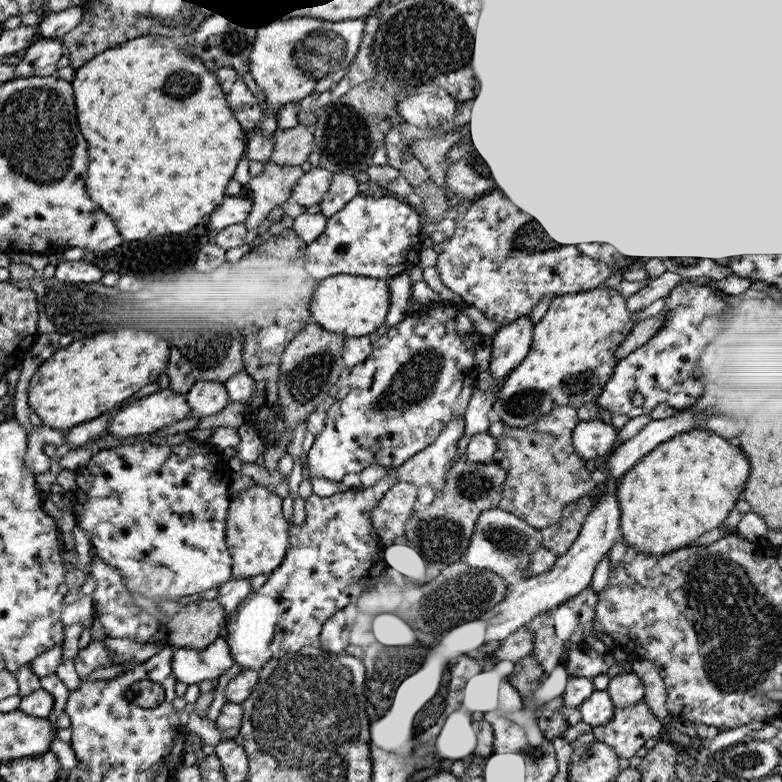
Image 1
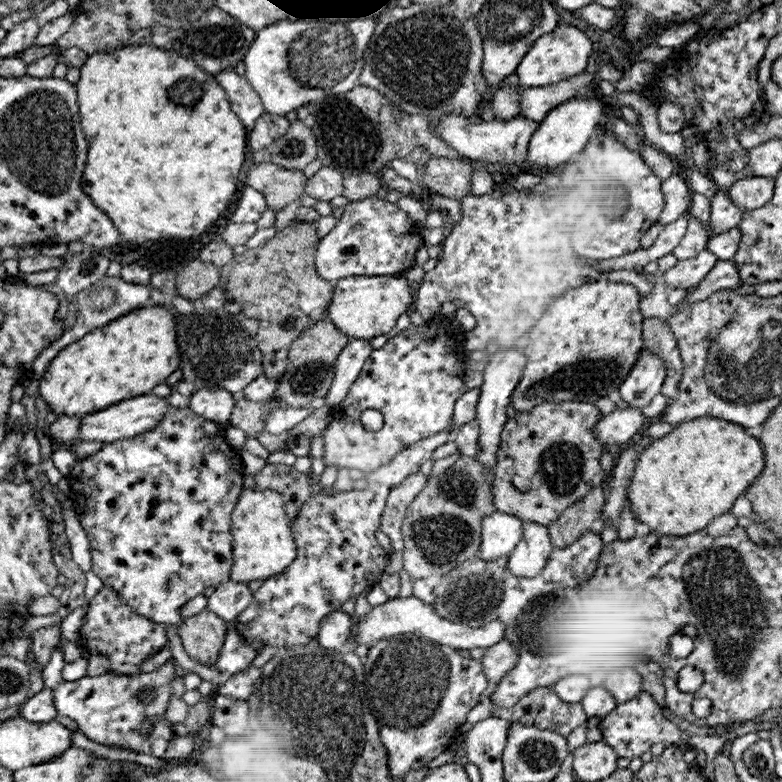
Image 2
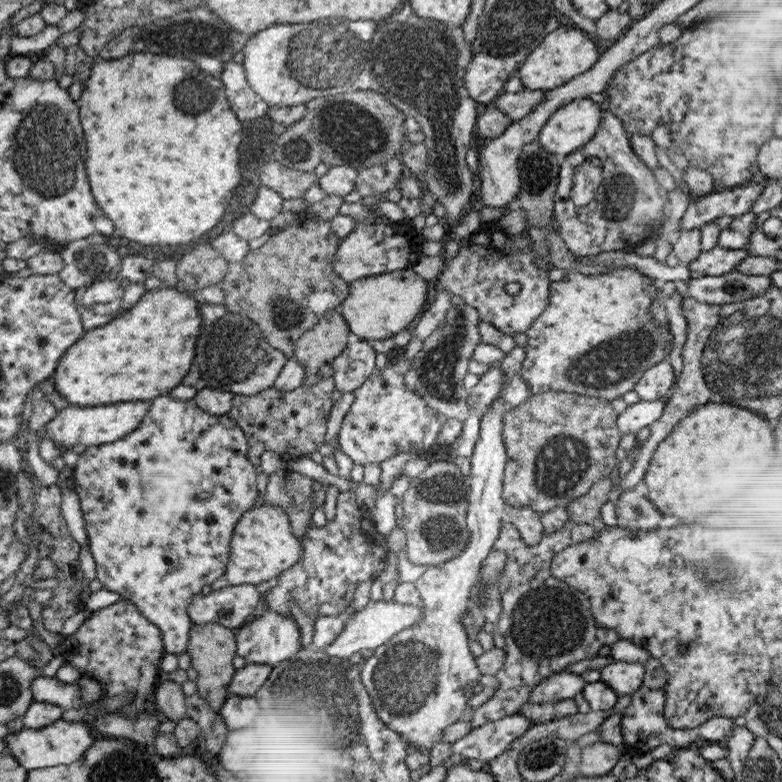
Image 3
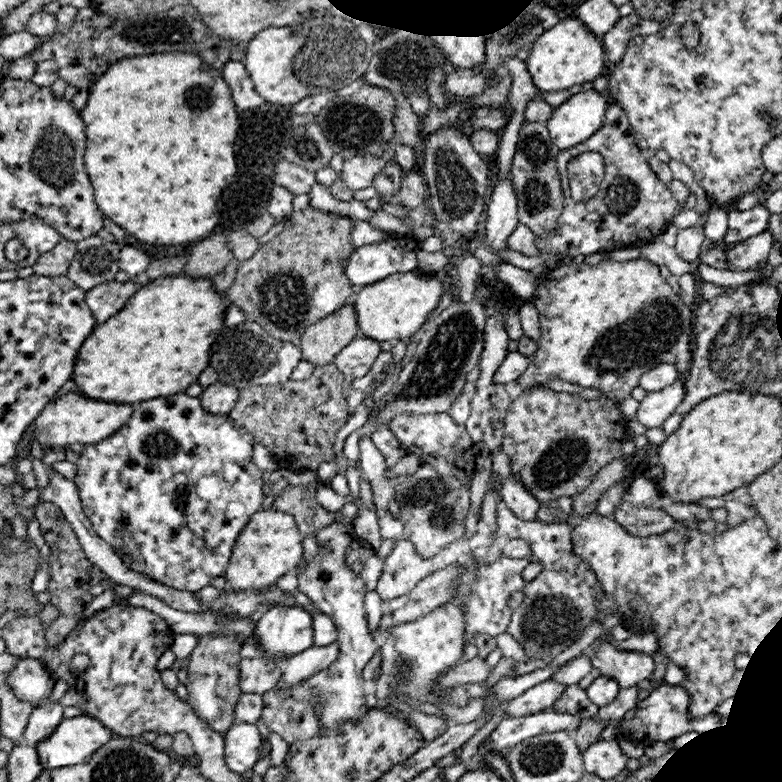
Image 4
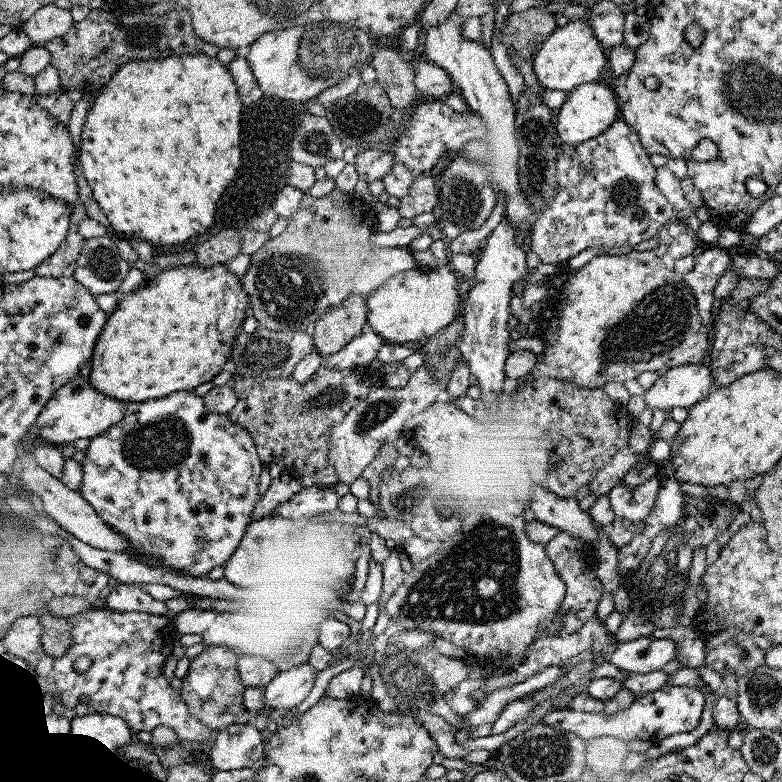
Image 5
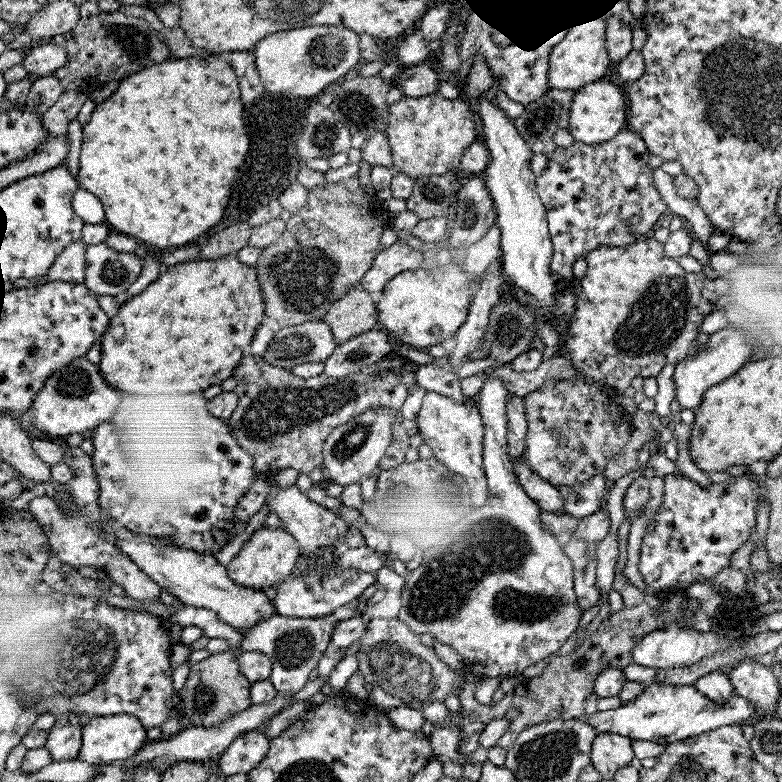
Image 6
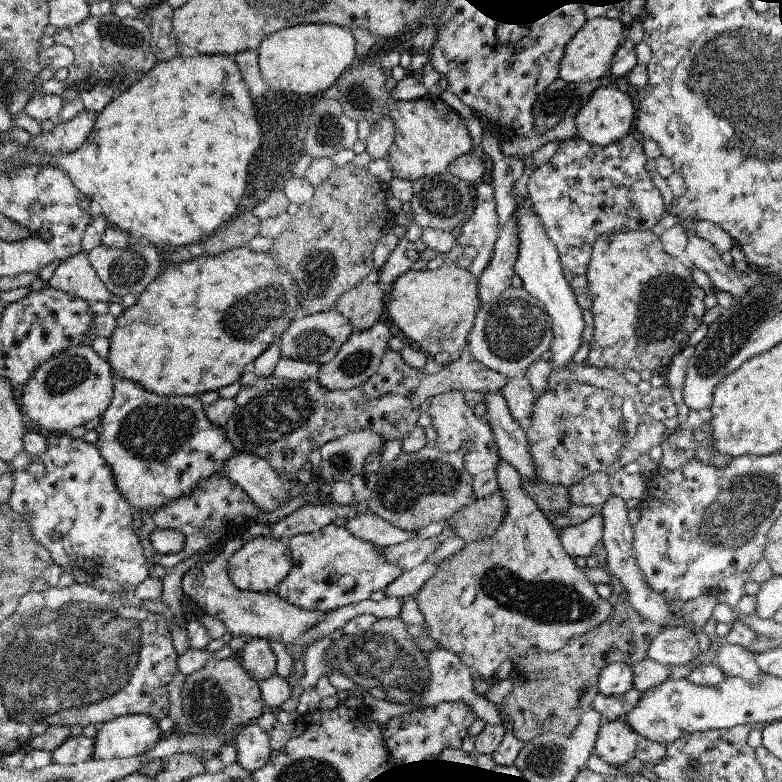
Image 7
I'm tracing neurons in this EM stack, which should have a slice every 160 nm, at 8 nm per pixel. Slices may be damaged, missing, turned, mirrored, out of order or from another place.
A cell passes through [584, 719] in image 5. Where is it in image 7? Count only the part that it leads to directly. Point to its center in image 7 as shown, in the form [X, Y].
[671, 712]

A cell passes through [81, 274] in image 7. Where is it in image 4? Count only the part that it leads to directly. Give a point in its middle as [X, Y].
[56, 263]

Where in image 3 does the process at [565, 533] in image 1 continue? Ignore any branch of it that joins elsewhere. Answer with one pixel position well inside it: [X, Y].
[586, 510]

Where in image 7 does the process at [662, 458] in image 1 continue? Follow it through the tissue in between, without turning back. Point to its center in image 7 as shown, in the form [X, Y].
[757, 411]

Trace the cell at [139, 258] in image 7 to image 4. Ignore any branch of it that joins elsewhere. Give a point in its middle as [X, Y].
[97, 261]

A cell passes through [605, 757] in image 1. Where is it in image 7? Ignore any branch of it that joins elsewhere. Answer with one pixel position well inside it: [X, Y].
[617, 743]

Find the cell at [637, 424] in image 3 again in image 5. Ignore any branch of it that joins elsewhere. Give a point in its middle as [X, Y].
[683, 387]

